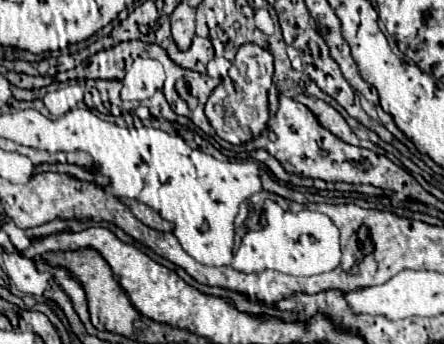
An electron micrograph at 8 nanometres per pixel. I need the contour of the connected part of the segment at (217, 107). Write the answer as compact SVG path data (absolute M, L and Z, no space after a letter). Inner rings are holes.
M243 44L243 48L239 48L233 60L231 79L227 77L221 82L205 104L205 114L219 138L231 144L243 144L257 138L267 128L269 120L267 92L271 88L271 78L273 78L273 56L267 50L259 48L257 44Z

